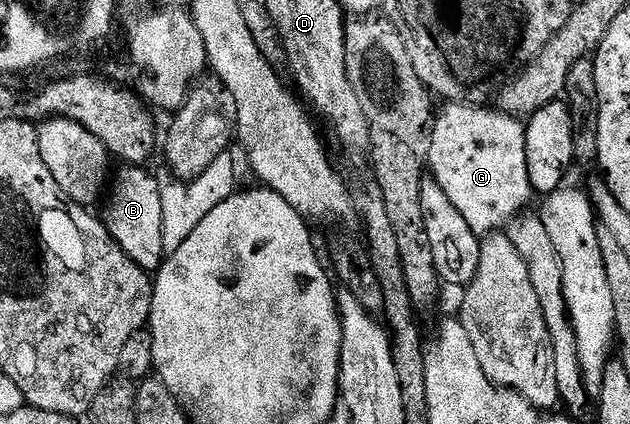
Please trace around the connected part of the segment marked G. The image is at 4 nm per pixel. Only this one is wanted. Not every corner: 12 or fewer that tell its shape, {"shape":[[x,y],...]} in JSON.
{"shape":[[447,103],[429,171],[478,236],[534,198],[525,123]]}

